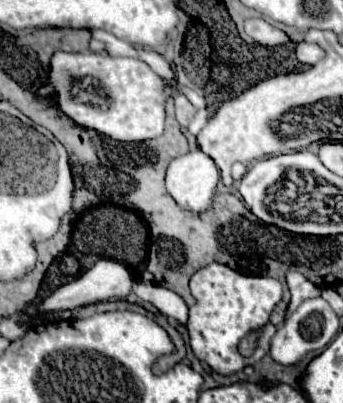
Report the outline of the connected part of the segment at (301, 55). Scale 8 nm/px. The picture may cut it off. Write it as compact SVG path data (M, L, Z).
M298 42L296 44L296 58L298 58L298 62L302 62L302 64L314 64L314 62L318 62L320 58L322 58L322 54L326 54L318 44L314 44L314 42Z

